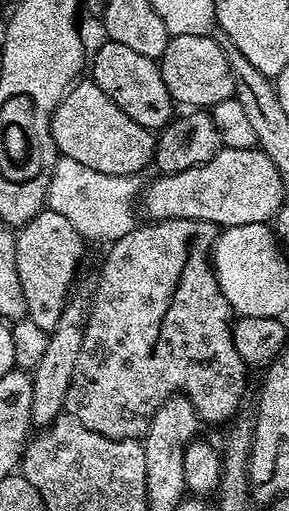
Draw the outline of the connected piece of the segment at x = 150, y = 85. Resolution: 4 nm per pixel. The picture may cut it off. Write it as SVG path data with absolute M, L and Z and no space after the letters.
M108 40L102 43L91 54L92 82L103 88L103 92L107 92L107 96L111 96L111 100L115 100L115 104L119 104L119 108L123 108L123 112L127 112L127 116L135 120L135 124L143 124L143 128L154 132L162 131L175 118L175 103L171 92L167 92L167 84L163 84L160 65L124 44L115 44Z

